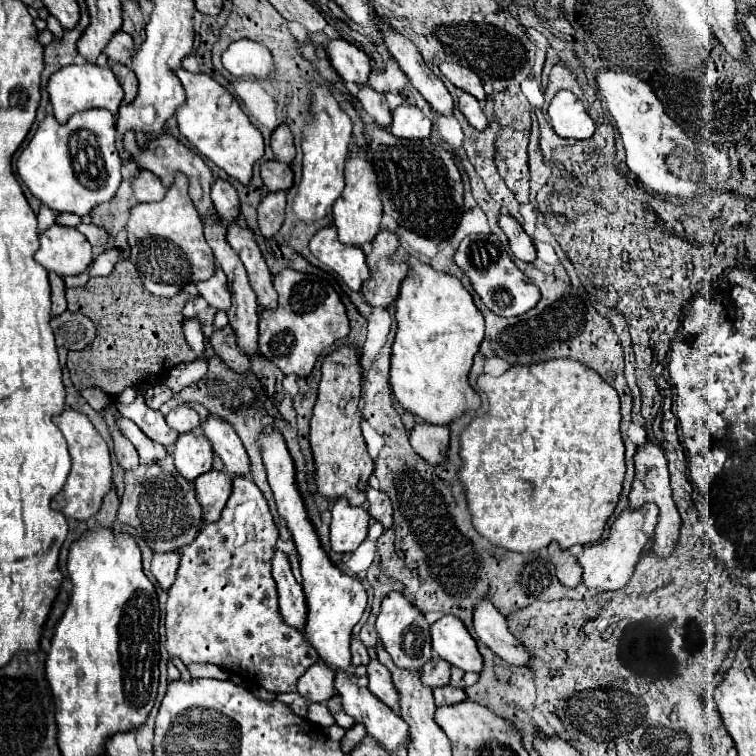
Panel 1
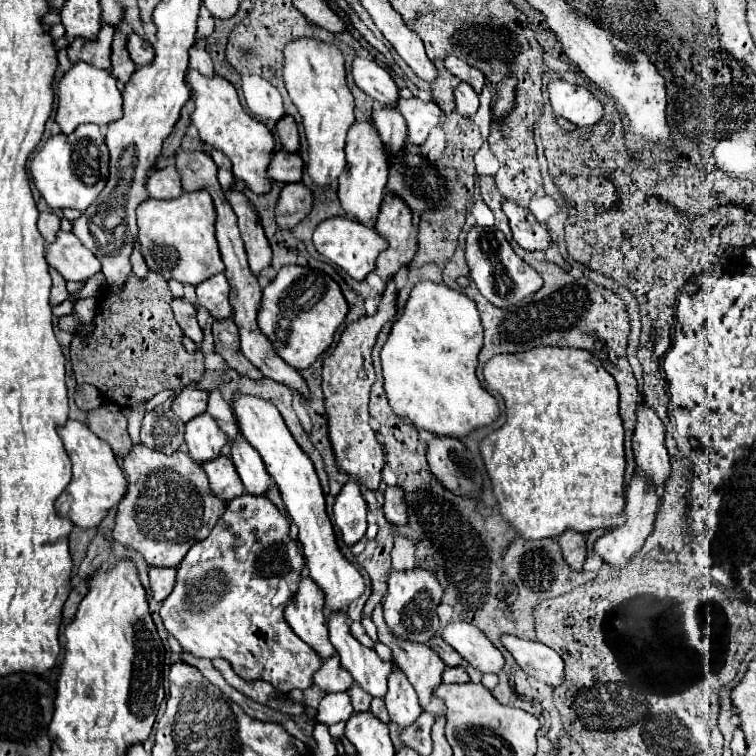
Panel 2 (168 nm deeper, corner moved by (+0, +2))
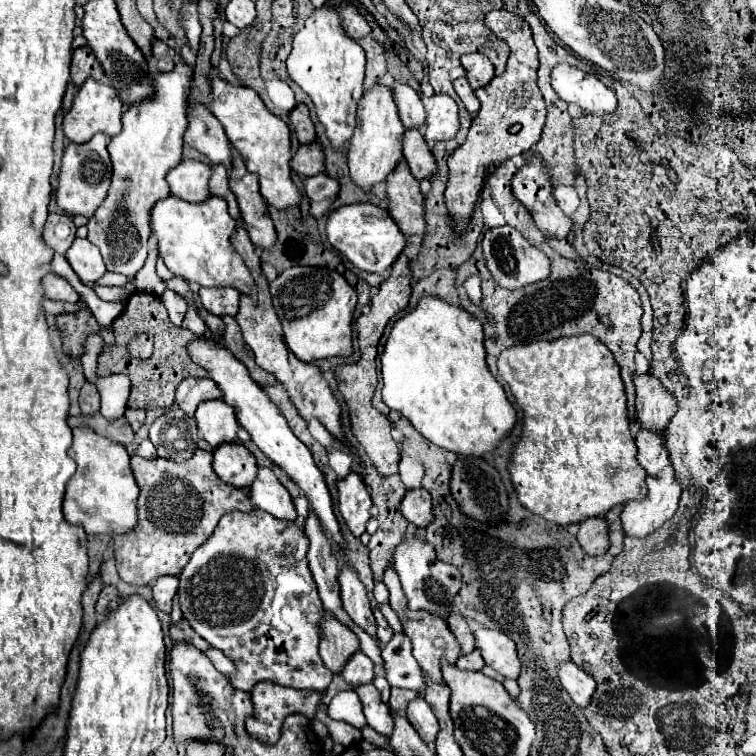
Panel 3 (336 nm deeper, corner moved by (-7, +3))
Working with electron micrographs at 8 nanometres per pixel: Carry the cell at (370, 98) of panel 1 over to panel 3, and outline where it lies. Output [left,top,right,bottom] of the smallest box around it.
[404,130,438,180]

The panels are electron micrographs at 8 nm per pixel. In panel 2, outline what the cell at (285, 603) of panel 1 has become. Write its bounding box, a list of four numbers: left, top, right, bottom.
[285,579,335,659]

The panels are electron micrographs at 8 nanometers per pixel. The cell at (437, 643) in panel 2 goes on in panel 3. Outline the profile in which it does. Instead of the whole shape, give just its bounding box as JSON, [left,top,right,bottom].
[448,614,476,654]

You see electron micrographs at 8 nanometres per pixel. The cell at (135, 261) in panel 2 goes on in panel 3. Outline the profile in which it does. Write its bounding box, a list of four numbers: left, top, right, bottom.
[134,248,166,296]

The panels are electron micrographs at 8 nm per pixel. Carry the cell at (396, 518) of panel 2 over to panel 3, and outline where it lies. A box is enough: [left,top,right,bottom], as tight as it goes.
[400,488,434,528]

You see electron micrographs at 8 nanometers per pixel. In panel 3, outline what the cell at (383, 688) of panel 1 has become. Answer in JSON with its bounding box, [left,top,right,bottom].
[406,698,438,744]

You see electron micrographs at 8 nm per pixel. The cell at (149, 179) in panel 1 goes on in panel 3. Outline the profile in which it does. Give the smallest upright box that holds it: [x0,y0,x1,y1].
[168,160,212,202]

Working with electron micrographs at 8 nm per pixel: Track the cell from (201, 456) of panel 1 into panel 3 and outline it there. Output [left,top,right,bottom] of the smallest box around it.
[194,400,238,448]

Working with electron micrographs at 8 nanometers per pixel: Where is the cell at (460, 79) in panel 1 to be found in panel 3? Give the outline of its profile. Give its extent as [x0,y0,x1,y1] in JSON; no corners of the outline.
[460,54,494,90]

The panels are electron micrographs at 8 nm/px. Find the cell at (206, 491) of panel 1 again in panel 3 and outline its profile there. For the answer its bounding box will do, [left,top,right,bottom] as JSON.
[214,444,256,488]

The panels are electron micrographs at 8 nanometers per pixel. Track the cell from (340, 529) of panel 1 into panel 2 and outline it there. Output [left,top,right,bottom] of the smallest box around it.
[333,481,367,547]

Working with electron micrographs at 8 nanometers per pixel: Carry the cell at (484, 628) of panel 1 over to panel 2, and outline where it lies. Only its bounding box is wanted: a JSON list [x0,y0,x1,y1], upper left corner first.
[501,635,563,685]

